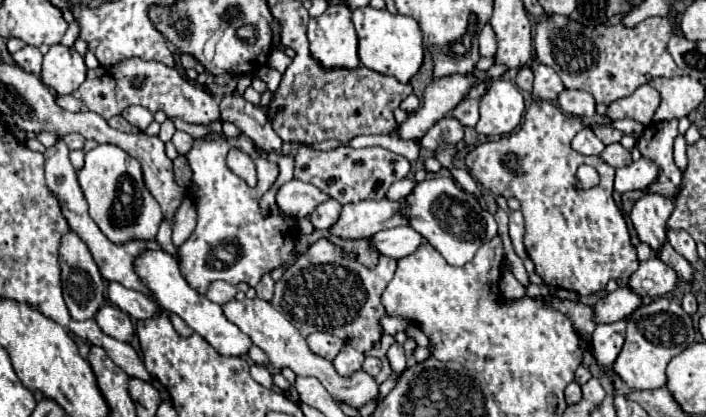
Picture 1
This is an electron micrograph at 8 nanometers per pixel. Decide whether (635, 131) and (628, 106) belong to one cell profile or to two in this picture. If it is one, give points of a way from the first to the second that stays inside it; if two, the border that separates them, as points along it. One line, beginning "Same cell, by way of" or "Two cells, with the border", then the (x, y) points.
Two cells, with the border (611, 122), (630, 118), (635, 119), (640, 123), (643, 123), (645, 126)

